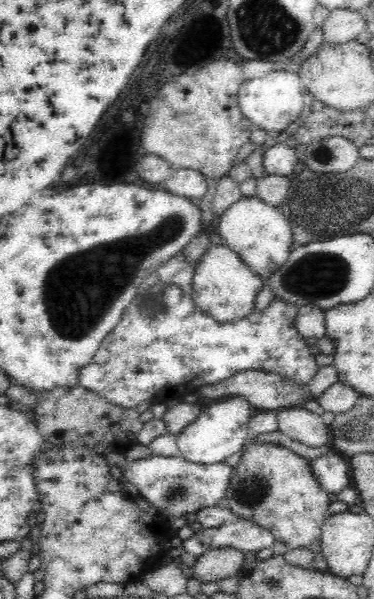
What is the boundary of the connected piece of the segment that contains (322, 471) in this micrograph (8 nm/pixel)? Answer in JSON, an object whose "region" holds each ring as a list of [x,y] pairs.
{"region":[[[328,452],[314,460],[307,460],[320,486],[330,494],[337,494],[350,484],[350,466],[339,452]]]}

